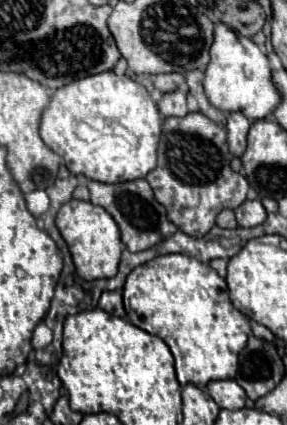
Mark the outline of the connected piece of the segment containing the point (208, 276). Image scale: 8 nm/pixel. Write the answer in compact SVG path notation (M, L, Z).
M187 254L157 256L147 264L137 266L127 276L123 288L123 300L125 300L127 320L133 326L165 340L165 344L175 356L175 372L181 386L193 384L205 390L205 386L211 380L235 378L239 368L239 352L241 348L245 348L245 340L249 338L251 328L247 318L231 304L227 282L209 264L203 264L197 258L191 258Z

